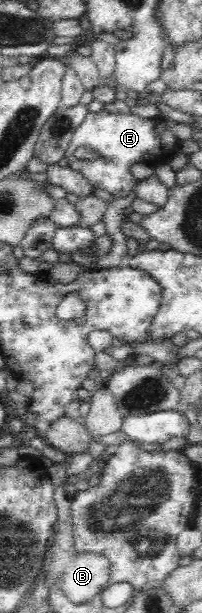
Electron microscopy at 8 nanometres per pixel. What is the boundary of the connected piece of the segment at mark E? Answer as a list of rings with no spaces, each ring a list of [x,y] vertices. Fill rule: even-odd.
[[[103,109],[99,113],[88,112],[83,124],[75,129],[70,145],[66,150],[65,160],[69,163],[68,168],[79,172],[94,189],[105,190],[117,197],[128,197],[132,194],[132,189],[136,184],[136,179],[130,172],[132,164],[144,162],[148,166],[158,166],[169,160],[169,152],[177,150],[180,146],[180,140],[173,135],[173,132],[165,125],[165,119],[161,117],[142,118],[136,114],[111,114]],[[85,147],[89,149],[91,157],[89,159],[77,159],[75,151],[78,148]]]

